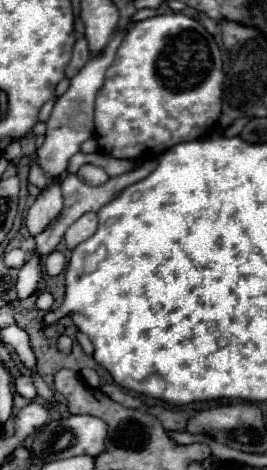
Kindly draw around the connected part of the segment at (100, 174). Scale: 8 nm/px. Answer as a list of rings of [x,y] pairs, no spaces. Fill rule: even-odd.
[[[91,164],[81,168],[81,172],[77,172],[77,176],[89,186],[101,186],[101,184],[105,184],[109,180],[109,176],[107,176],[107,172],[103,168],[97,168],[97,166],[91,166]]]

